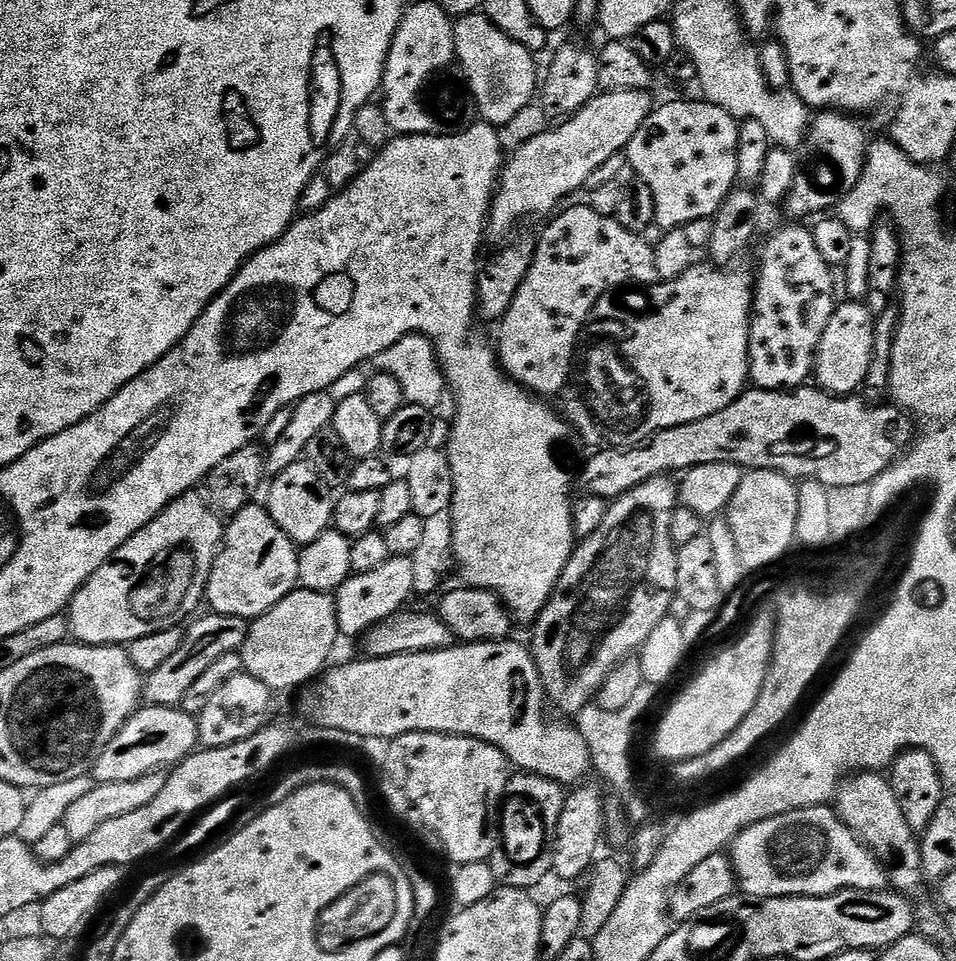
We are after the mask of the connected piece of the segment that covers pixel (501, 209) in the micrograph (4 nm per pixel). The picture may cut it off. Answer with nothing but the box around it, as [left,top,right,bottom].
[490,91,654,236]

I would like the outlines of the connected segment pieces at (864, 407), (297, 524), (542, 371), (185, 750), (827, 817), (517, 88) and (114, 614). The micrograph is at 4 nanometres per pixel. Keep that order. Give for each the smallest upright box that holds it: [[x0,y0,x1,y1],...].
[[580,386,913,502],[266,462,336,546],[498,203,660,398],[90,706,199,784],[730,806,889,900],[455,14,538,126],[66,490,226,646]]

